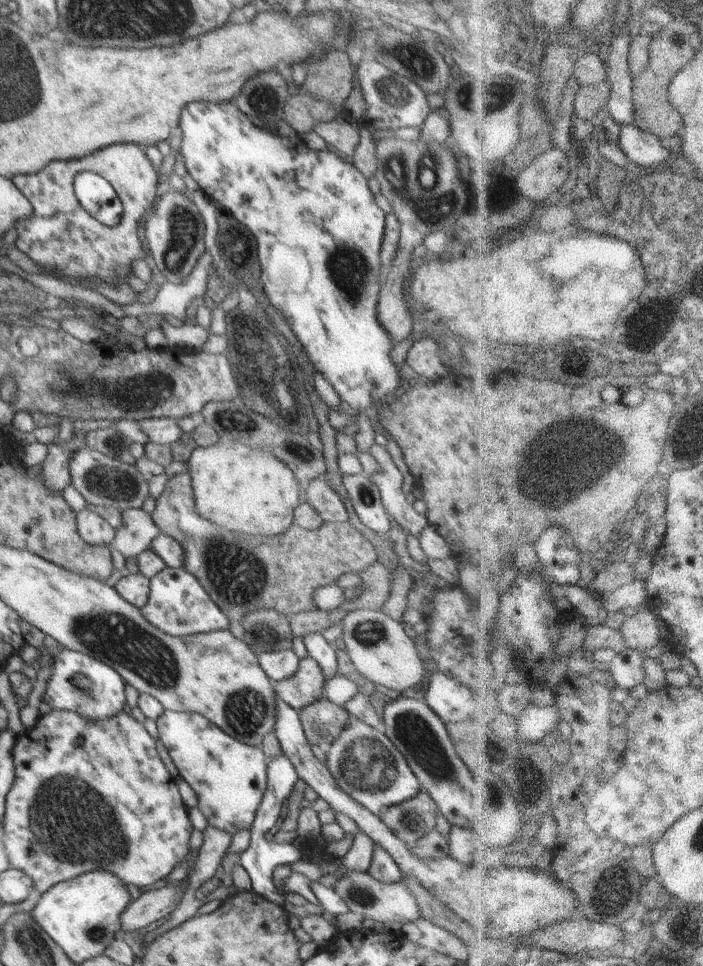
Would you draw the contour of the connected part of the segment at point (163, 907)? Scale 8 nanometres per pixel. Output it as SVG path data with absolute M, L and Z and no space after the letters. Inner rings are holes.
M170 883L165 888L144 892L138 900L132 899L119 917L119 930L122 934L168 917L183 897L184 892L179 885L180 883Z

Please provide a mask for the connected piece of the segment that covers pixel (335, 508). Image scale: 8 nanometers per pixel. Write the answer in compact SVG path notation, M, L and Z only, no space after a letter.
M322 476L310 481L305 498L324 521L329 523L349 521L349 516L340 496L326 484Z

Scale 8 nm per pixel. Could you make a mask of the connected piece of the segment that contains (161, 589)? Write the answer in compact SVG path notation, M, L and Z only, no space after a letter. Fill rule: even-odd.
M184 567L164 568L150 579L149 600L141 612L149 624L172 637L186 638L192 634L225 630L229 628L230 622L209 598L199 581Z

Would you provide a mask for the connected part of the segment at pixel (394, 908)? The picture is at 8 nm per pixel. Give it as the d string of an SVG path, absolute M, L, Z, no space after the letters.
M352 871L336 884L336 892L349 906L350 911L385 925L398 925L399 923L415 922L422 917L418 902L405 881L406 878L403 877L394 883L384 883L376 881L368 872Z

